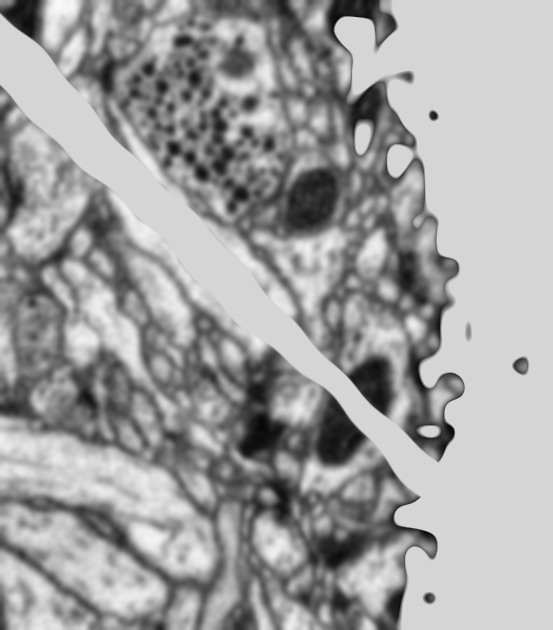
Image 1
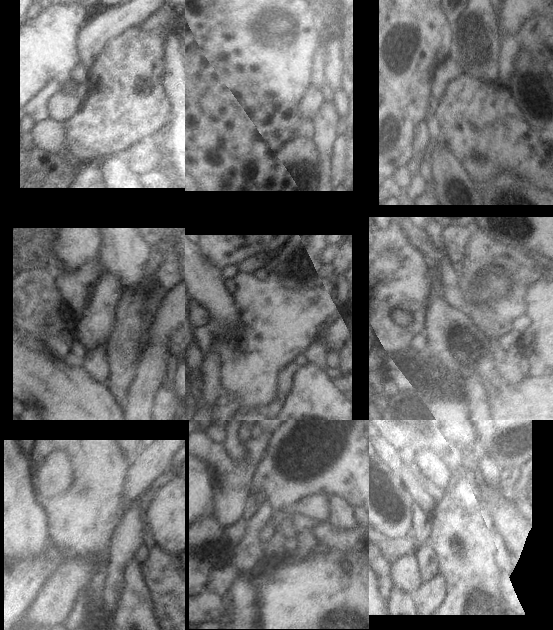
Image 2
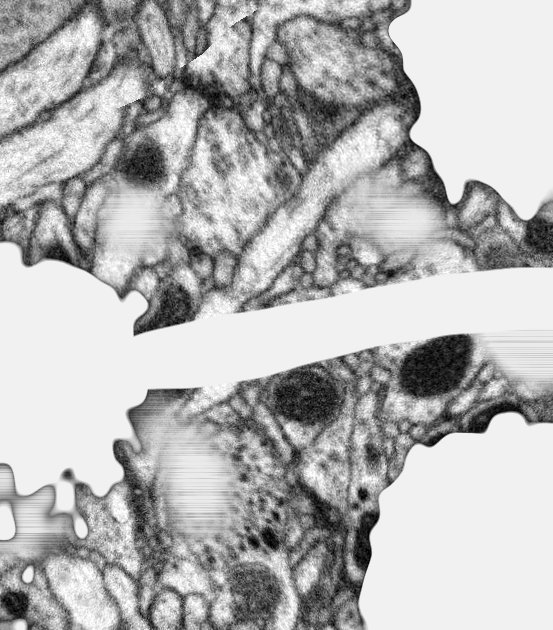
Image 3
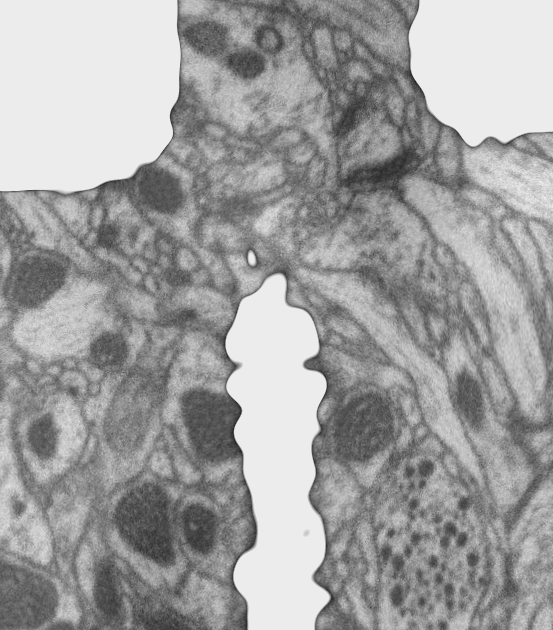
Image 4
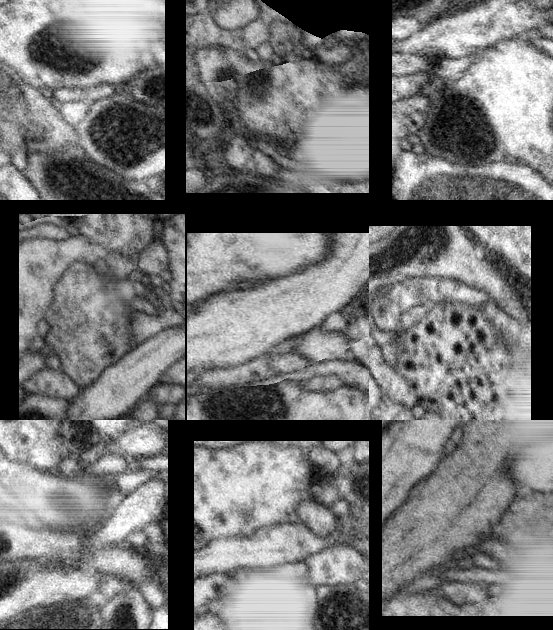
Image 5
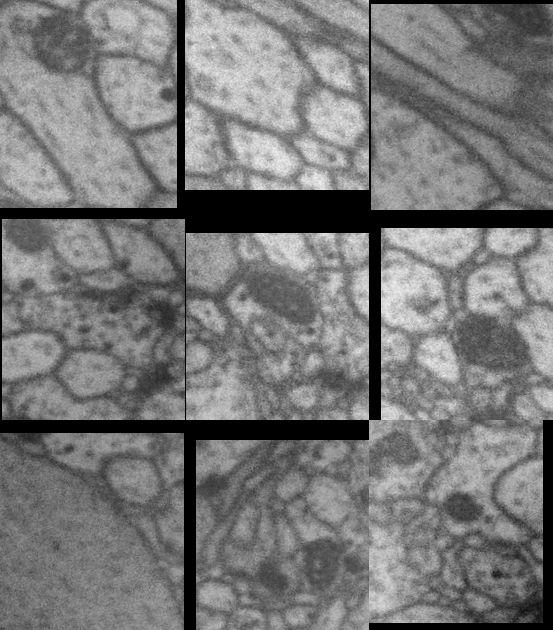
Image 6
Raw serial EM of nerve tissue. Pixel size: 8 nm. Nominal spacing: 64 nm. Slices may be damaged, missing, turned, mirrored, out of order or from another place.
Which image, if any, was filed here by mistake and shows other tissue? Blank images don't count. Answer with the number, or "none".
6

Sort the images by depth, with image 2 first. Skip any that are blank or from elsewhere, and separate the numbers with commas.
2, 1, 4, 3, 5

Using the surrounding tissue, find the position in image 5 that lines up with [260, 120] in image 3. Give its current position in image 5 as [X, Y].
[156, 271]

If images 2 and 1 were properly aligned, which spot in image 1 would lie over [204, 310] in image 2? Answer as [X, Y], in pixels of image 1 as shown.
[207, 315]

